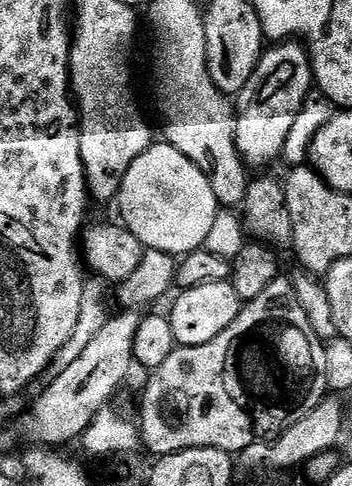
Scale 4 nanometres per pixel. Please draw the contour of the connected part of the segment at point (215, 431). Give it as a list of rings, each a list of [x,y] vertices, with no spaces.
[[[287,275],[278,276],[269,284],[269,287],[266,287],[265,291],[262,291],[261,295],[242,306],[237,319],[233,319],[233,323],[229,323],[229,327],[225,327],[225,331],[221,331],[221,335],[217,335],[217,339],[204,345],[176,347],[173,355],[169,355],[169,359],[165,359],[165,363],[161,363],[161,367],[157,367],[148,376],[151,378],[148,379],[147,386],[143,389],[143,402],[139,405],[139,417],[137,416],[137,425],[141,430],[142,448],[144,450],[147,448],[149,452],[155,453],[156,458],[170,453],[180,453],[186,449],[220,449],[226,453],[238,455],[244,453],[250,445],[275,440],[285,431],[289,431],[289,427],[293,427],[293,423],[305,419],[305,415],[309,415],[309,411],[313,411],[323,402],[324,397],[328,396],[327,380],[321,375],[321,366],[325,363],[326,354],[325,343],[313,333],[313,329],[309,325],[309,318],[298,302],[292,278]]]

